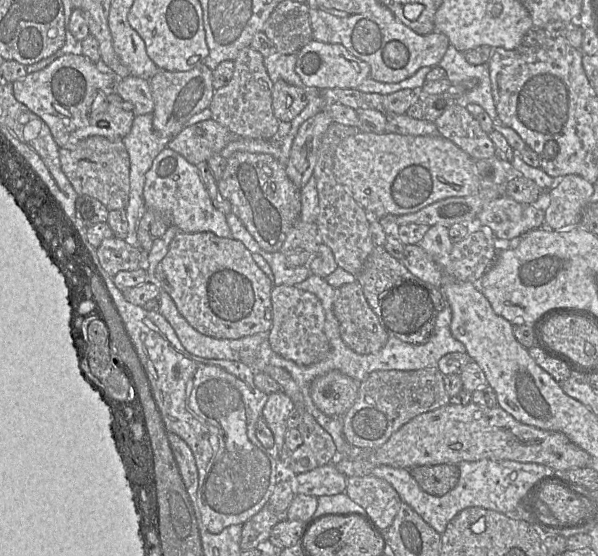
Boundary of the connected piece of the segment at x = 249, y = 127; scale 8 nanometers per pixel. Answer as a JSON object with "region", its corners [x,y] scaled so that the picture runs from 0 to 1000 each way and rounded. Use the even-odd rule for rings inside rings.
{"region":[[[420,85],[405,88],[391,112],[386,144],[376,155],[358,164],[349,189],[353,214],[400,246],[452,252],[463,248],[467,216],[458,209],[455,194],[453,146],[441,117],[441,104]]]}

